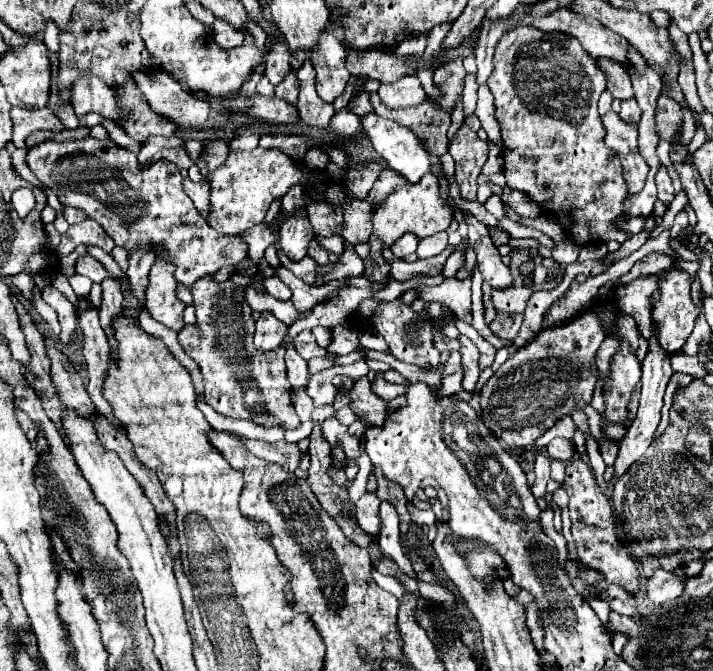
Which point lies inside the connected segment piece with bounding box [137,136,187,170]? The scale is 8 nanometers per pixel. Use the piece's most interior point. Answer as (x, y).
(154, 144)

